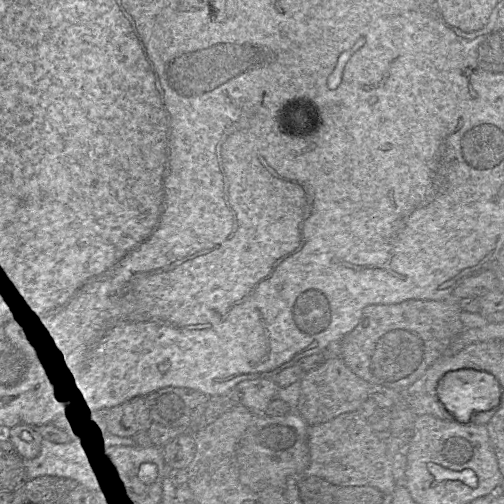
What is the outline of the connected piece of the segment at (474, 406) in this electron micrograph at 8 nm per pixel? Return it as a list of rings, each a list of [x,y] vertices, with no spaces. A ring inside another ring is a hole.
[[[461,369],[446,373],[437,387],[441,402],[453,414],[456,422],[464,423],[482,412],[502,405],[502,387],[494,375],[489,372],[474,369]]]

